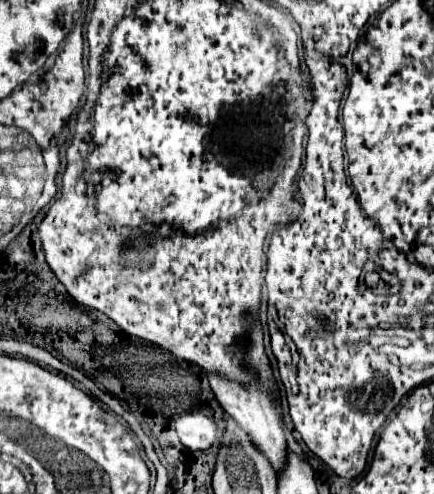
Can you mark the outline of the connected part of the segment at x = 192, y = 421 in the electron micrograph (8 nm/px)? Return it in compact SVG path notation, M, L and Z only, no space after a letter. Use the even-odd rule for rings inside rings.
M183 414L175 420L181 444L189 450L207 450L217 440L217 426L203 414Z

